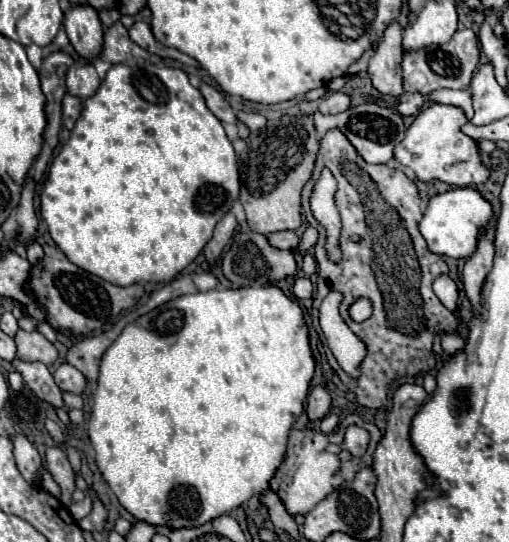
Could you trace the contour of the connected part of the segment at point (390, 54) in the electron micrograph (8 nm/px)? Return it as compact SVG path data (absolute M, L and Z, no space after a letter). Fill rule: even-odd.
M393 22L387 26L375 56L369 60L369 78L383 96L399 98L401 94L405 94L401 78L401 56L401 26Z

